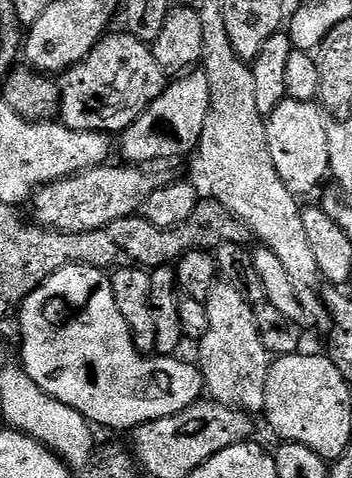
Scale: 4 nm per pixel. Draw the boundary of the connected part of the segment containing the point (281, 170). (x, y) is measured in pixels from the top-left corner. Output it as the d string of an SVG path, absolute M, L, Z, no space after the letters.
M285 99L278 107L274 107L274 111L266 119L266 143L270 147L270 159L274 159L274 167L278 170L278 175L282 175L282 183L286 183L291 193L297 195L312 193L323 183L324 177L326 181L329 176L328 123L329 120L323 108L316 101L291 99Z

